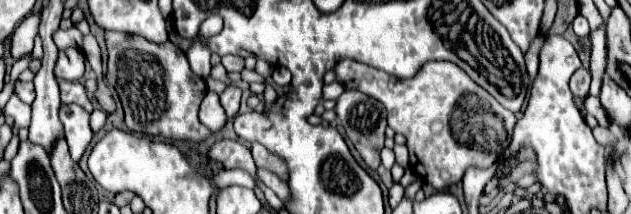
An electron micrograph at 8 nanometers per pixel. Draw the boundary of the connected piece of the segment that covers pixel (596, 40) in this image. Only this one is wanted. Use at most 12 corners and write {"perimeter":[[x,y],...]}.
{"perimeter":[[593,32],[589,94],[599,96],[607,66],[605,32]]}

